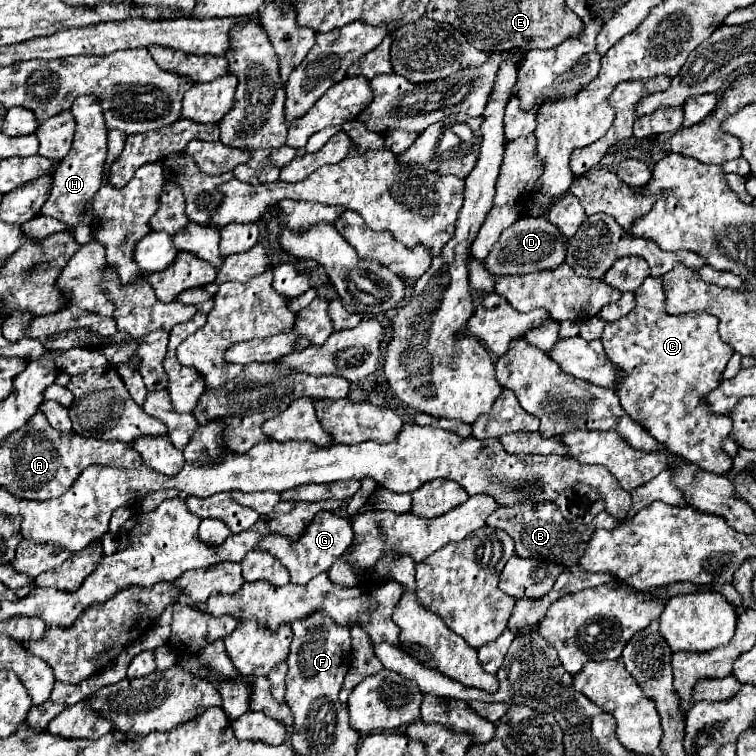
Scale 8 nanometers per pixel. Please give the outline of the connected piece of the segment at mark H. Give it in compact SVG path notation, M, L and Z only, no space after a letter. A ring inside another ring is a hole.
M93 96L77 98L71 106L71 112L77 120L75 140L69 154L63 158L61 166L53 174L53 188L51 188L49 200L41 208L41 214L63 222L67 226L67 232L73 234L73 226L79 226L79 224L89 226L93 220L91 200L95 192L101 188L103 164L107 156L107 128L103 122L103 108Z

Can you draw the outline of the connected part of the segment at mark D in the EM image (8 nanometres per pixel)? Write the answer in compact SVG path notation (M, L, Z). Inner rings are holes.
M521 216L507 230L501 232L499 240L493 244L493 250L483 260L483 266L489 274L531 274L537 270L557 268L565 262L569 238L565 238L557 226L553 226L545 216Z

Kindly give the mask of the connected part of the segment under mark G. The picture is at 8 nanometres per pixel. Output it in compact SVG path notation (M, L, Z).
M317 512L299 538L285 538L283 534L267 534L265 538L259 540L257 550L273 554L289 570L293 584L307 584L311 578L327 572L329 566L339 556L343 556L343 552L351 546L351 542L353 530L349 518L343 518L335 512Z

